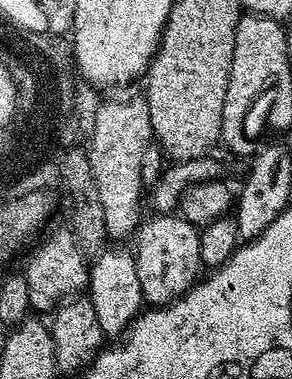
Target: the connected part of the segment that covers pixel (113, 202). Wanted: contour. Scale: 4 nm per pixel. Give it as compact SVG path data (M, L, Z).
M145 97L110 98L99 104L98 111L97 108L93 111L89 148L91 174L100 194L111 239L129 239L140 225L138 200L144 196L141 169L144 150L151 144L153 137Z

